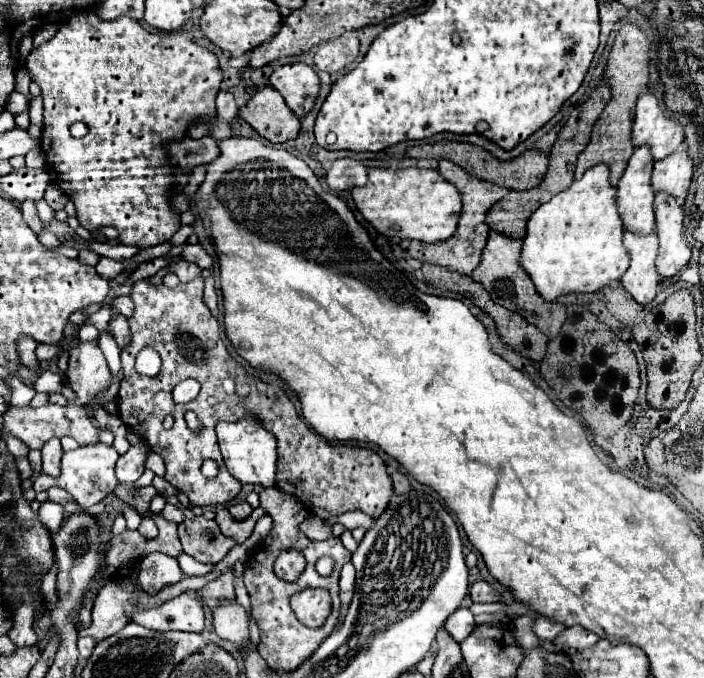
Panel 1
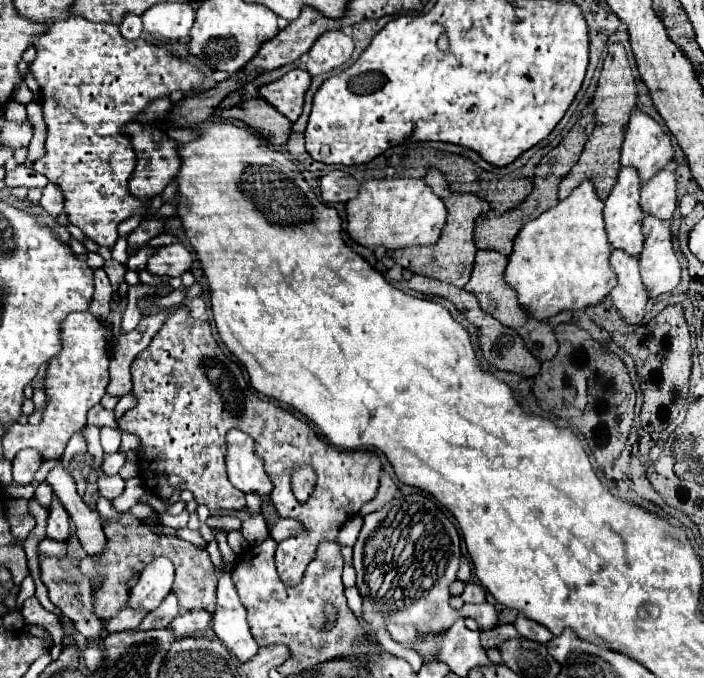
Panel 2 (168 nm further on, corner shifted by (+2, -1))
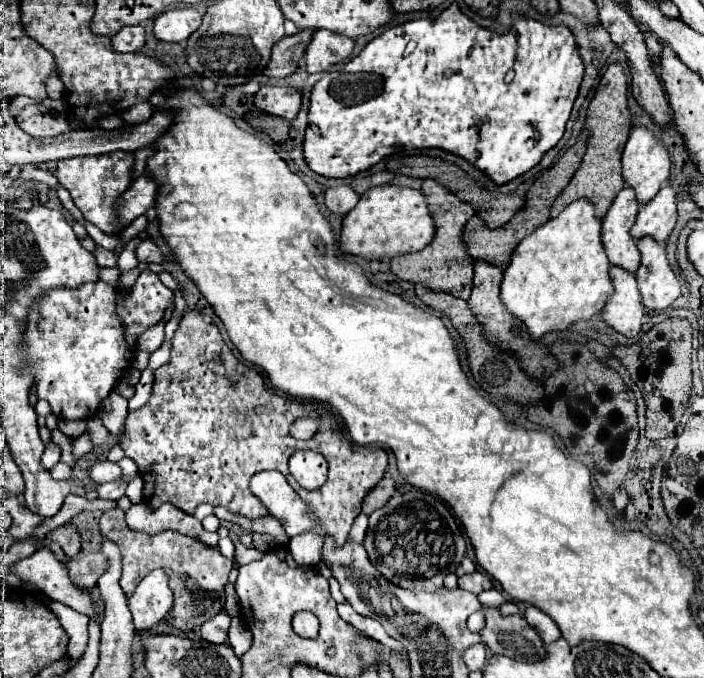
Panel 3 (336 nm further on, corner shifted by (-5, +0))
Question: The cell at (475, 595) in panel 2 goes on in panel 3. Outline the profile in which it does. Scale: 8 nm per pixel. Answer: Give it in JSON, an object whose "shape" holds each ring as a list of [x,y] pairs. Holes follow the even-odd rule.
{"shape":[[[477,571],[477,573],[473,573],[473,575],[463,575],[463,577],[459,577],[459,587],[471,591],[473,595],[479,595],[481,591],[491,589],[493,583],[491,583],[491,577],[489,577],[489,575]]]}

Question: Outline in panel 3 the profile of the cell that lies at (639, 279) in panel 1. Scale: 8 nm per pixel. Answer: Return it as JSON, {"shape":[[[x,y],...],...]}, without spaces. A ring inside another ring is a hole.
{"shape":[[[613,265],[609,275],[615,283],[615,293],[603,307],[603,319],[625,337],[635,337],[643,327],[645,315],[643,299],[639,299],[639,289],[635,283],[635,273]]]}

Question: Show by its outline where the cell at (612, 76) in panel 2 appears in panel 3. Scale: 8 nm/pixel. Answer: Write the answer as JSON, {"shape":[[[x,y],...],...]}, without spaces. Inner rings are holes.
{"shape":[[[615,61],[607,67],[605,75],[601,77],[599,87],[595,91],[595,97],[593,97],[593,101],[589,103],[589,109],[587,109],[589,143],[587,143],[583,163],[577,169],[577,173],[573,175],[571,183],[555,199],[551,217],[557,217],[571,201],[575,201],[579,197],[587,197],[589,201],[593,201],[595,209],[597,209],[597,215],[605,217],[611,201],[625,187],[625,181],[621,179],[623,177],[621,175],[621,153],[625,149],[625,141],[627,141],[629,131],[631,131],[631,111],[629,111],[629,105],[627,105],[627,93],[629,93],[629,87],[627,87],[625,67],[623,67],[623,63]]]}

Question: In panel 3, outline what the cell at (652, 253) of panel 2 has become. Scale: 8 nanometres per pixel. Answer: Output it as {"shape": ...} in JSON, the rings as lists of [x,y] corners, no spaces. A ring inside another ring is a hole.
{"shape":[[[643,237],[637,241],[641,251],[641,267],[635,273],[643,305],[649,311],[667,309],[681,293],[679,275],[671,269],[665,243]]]}

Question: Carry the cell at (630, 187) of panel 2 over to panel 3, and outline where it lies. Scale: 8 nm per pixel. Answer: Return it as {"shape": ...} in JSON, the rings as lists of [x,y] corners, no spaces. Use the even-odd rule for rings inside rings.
{"shape":[[[625,187],[611,203],[601,227],[601,241],[605,245],[607,257],[611,259],[611,265],[619,265],[631,273],[639,269],[641,259],[637,239],[631,235],[637,211],[639,201],[635,197],[635,191],[633,187]]]}

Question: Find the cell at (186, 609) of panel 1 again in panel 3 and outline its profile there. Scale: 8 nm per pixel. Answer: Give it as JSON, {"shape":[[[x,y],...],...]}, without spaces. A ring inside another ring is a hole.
{"shape":[[[219,613],[201,625],[201,637],[209,643],[225,643],[229,623],[231,623],[231,617],[225,613]]]}

